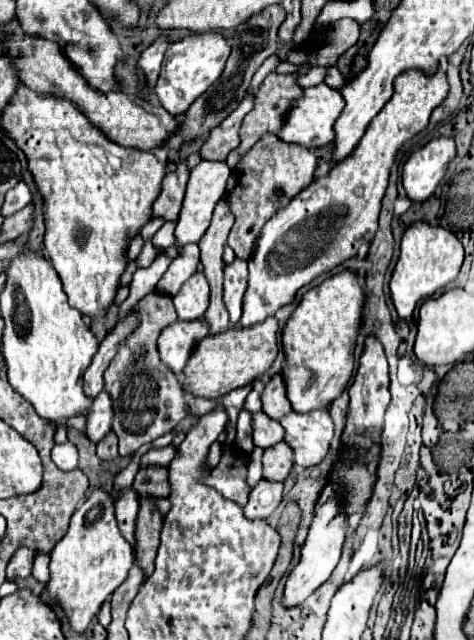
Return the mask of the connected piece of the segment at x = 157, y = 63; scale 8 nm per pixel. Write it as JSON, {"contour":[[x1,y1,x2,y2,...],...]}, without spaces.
{"contour":[[159,36,139,58,139,68,145,72,147,76,147,90,151,92,155,88,155,82,159,78,159,70,161,70,161,62,165,56,165,50,169,48,169,38,167,36]]}

